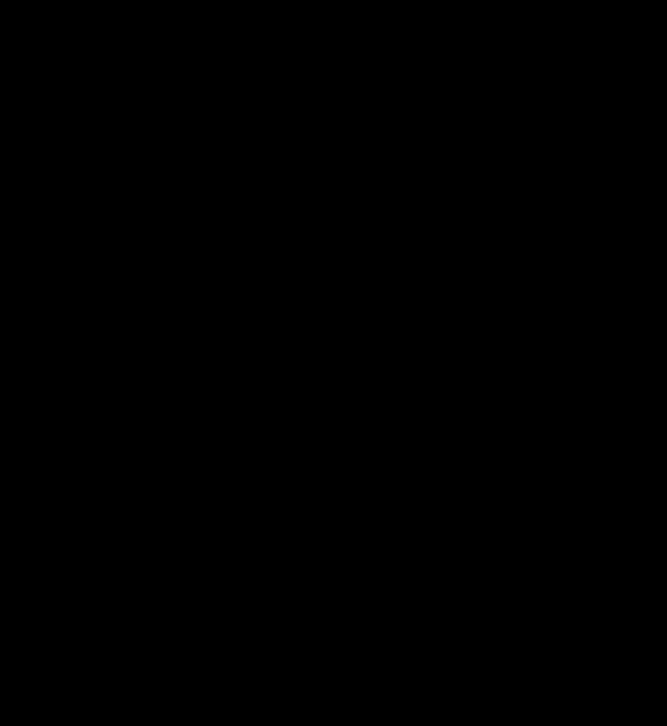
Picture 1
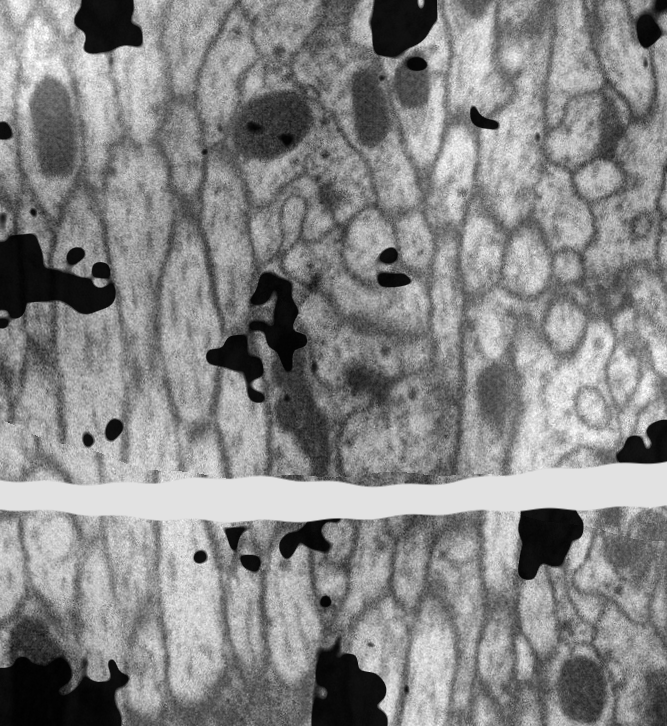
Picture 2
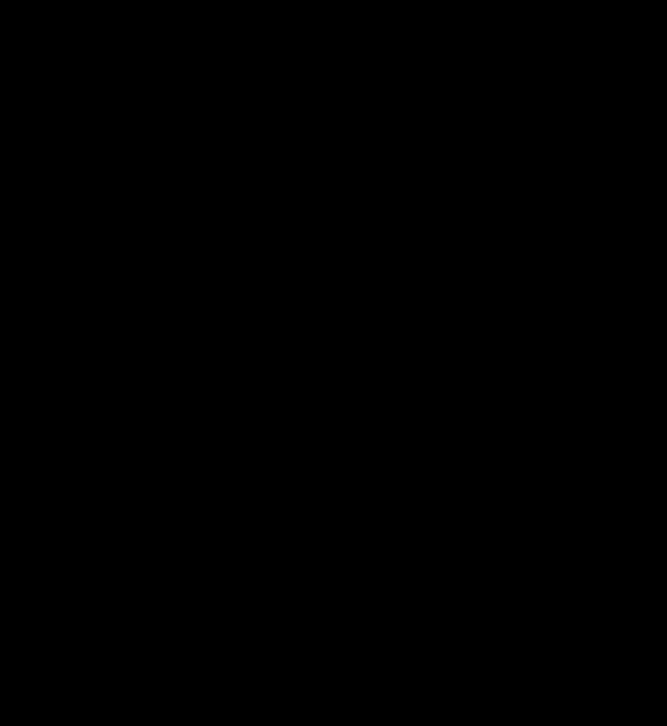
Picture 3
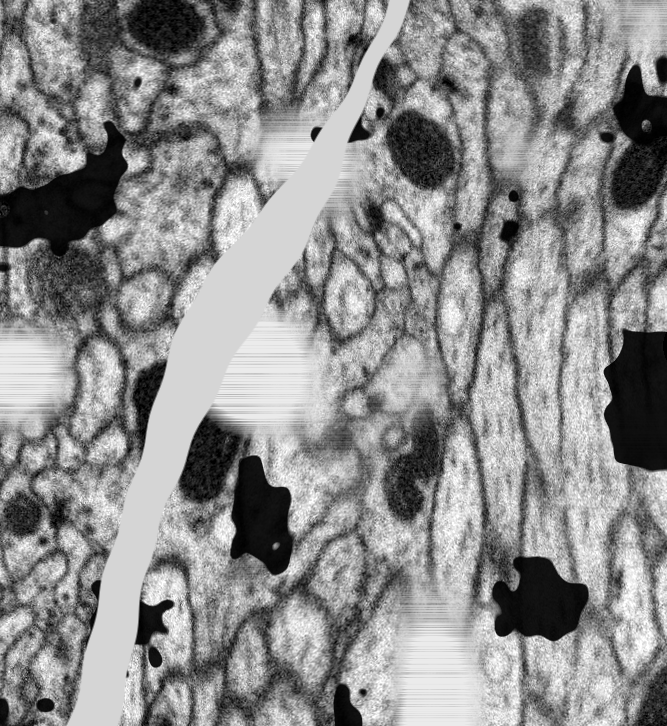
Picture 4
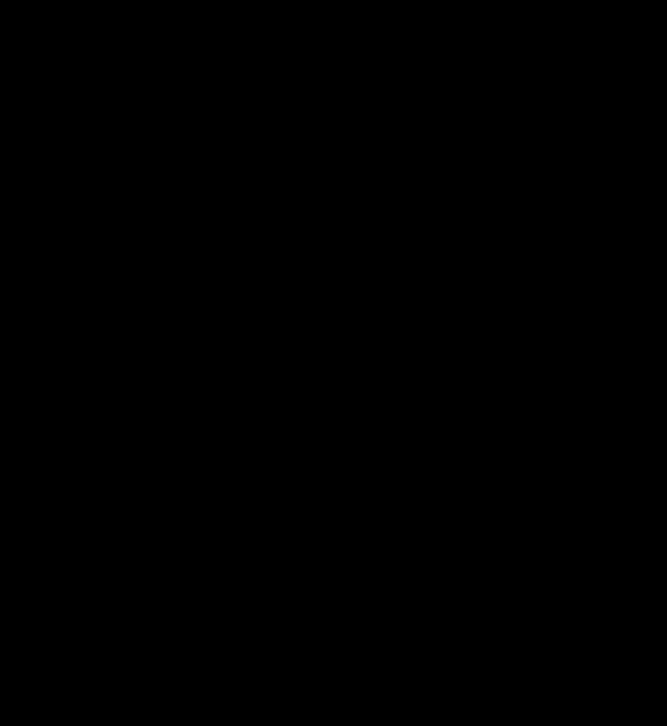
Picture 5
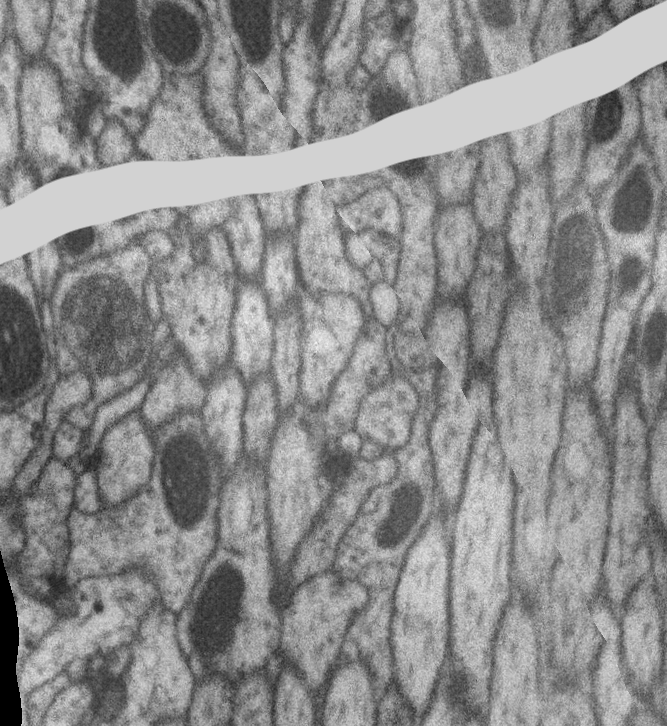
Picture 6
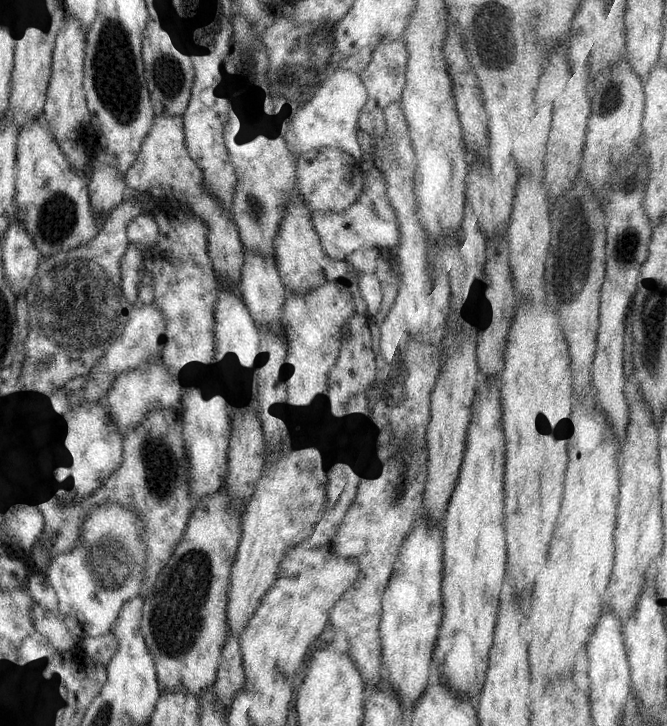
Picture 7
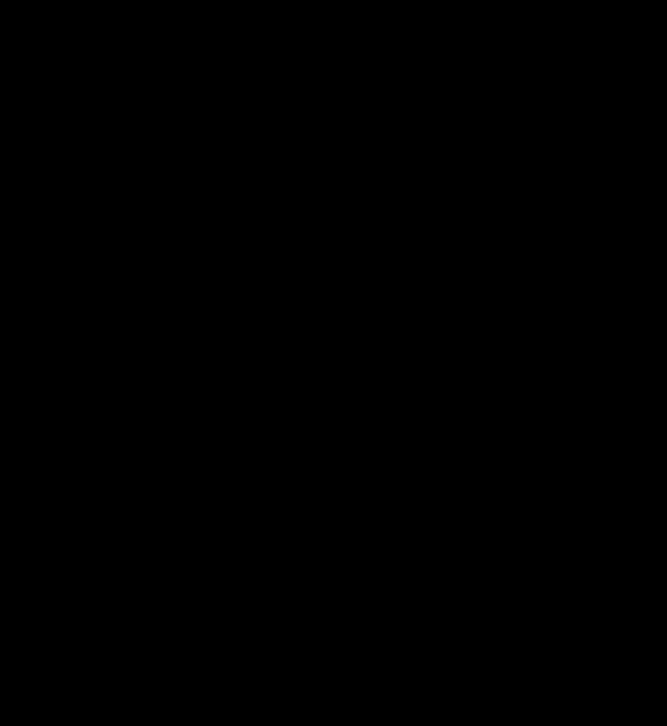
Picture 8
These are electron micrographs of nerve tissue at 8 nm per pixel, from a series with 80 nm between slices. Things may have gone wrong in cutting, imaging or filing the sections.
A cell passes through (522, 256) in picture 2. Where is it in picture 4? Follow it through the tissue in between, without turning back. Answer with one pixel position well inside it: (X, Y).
(144, 297)

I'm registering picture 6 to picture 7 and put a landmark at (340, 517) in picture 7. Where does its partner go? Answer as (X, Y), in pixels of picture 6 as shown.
(341, 545)

